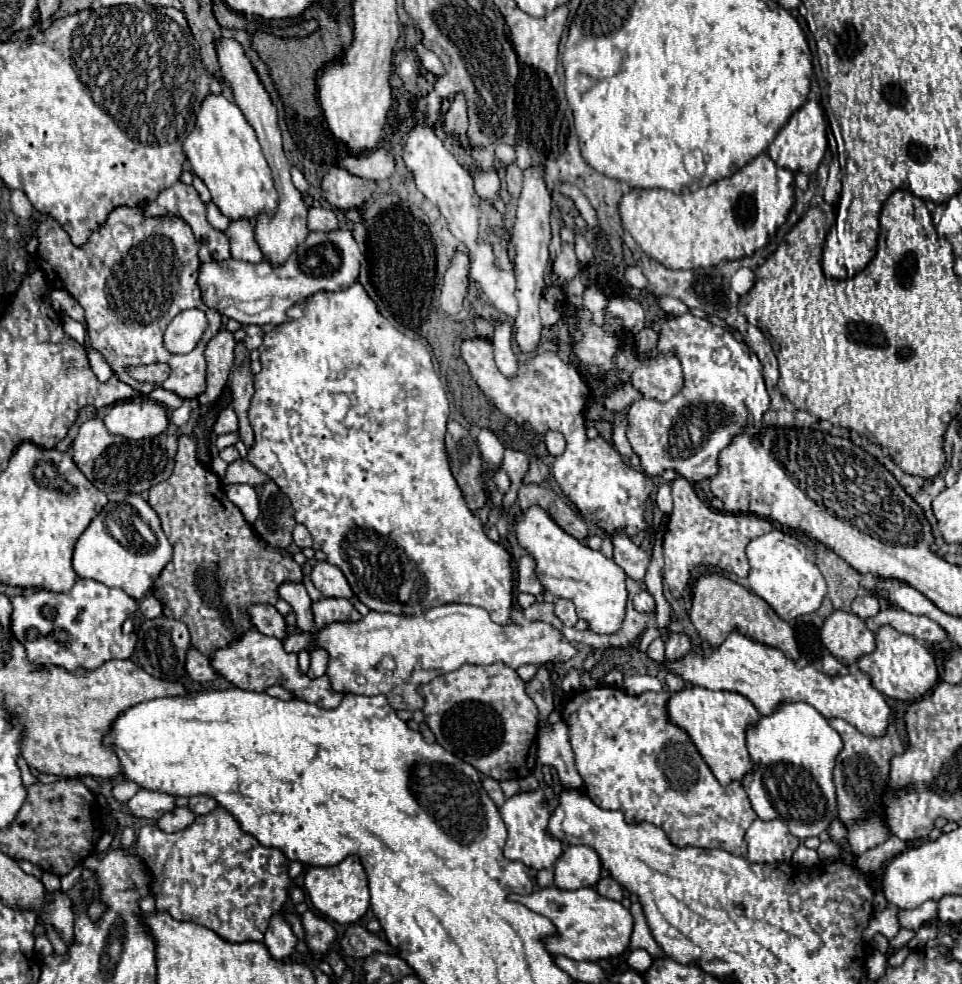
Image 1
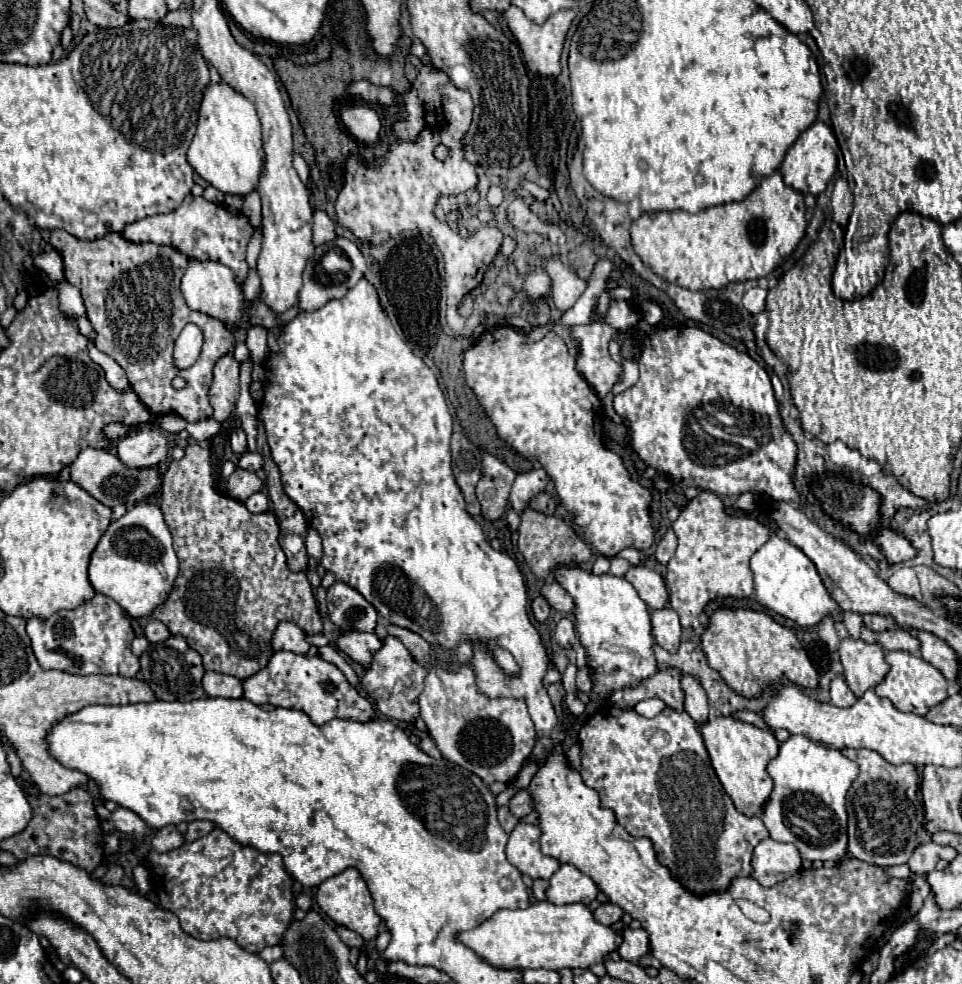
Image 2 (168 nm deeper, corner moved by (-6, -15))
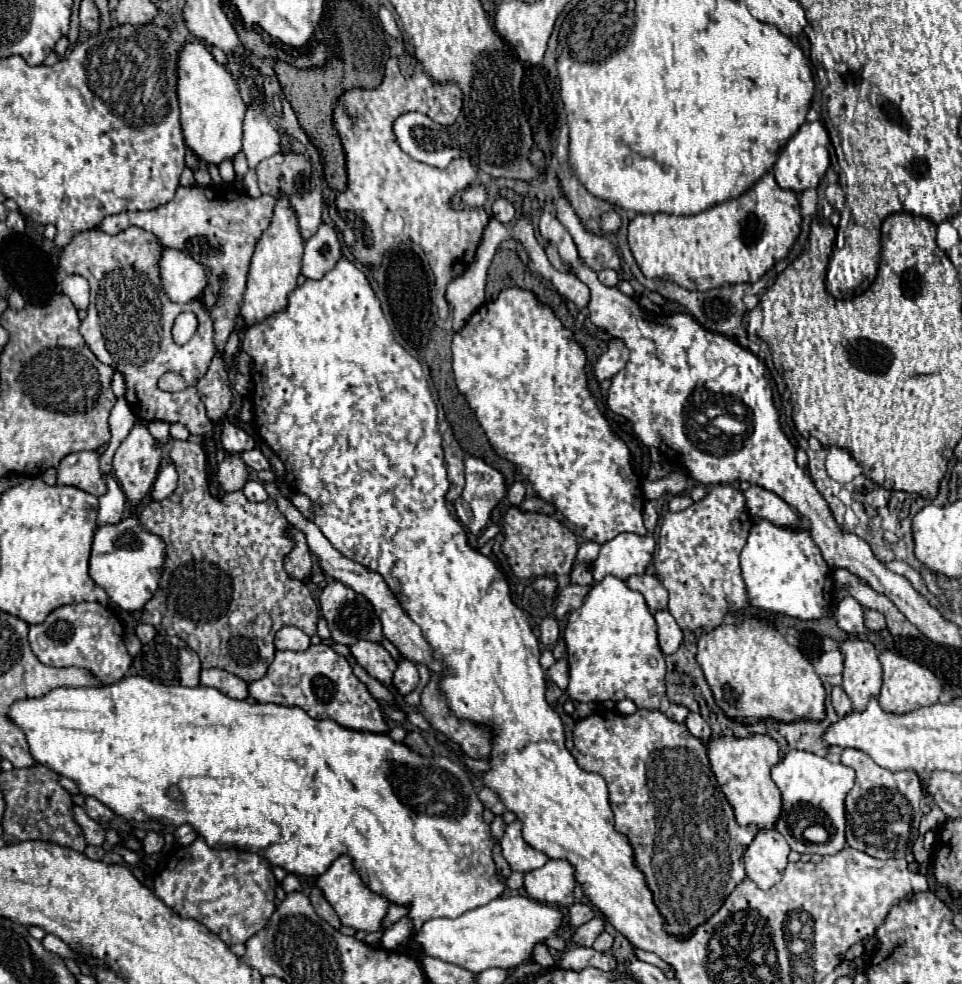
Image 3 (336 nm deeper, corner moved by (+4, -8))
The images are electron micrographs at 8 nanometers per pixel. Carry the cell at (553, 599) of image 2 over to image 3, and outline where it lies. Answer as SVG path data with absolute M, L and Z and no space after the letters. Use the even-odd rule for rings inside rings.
M568 585L566 589L560 591L560 597L558 597L558 615L556 620L560 621L566 613L578 609L586 597L586 593L590 591L590 585L588 587L582 587L582 585Z

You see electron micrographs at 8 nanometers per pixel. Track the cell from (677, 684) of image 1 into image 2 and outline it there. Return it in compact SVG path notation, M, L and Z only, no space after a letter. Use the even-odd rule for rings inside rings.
M682 674L680 686L684 690L684 710L694 718L696 724L702 724L708 718L708 696L700 680L696 680L696 676Z

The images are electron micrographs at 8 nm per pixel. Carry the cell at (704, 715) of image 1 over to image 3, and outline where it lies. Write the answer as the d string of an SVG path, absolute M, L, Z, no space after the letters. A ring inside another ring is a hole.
M754 735L748 739L734 739L734 737L712 737L708 743L708 757L710 757L710 765L712 771L716 775L718 785L722 787L728 803L734 809L736 821L738 825L756 825L758 829L774 829L774 821L778 821L780 813L782 813L782 797L780 797L780 789L774 785L774 781L770 779L770 769L780 761L782 753L780 747L776 745L776 741L768 735Z

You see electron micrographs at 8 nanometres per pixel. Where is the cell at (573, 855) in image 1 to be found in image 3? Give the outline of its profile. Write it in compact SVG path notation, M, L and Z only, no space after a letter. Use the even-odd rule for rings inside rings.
M550 859L544 867L524 875L524 889L528 897L554 907L570 907L574 903L574 887L574 869L568 861Z

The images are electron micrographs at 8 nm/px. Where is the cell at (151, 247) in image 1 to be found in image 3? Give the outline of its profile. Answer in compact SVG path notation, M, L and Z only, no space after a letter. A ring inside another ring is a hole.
M130 227L118 235L90 229L74 235L58 261L60 269L66 273L78 273L90 283L90 305L80 333L102 363L124 375L126 401L132 413L142 421L182 423L192 435L204 435L212 431L212 421L206 417L196 383L206 375L210 359L218 353L214 347L214 329L208 311L198 299L178 305L166 297L158 275L160 251L162 247L156 237L138 227ZM182 311L196 313L200 327L192 341L176 345L172 341L172 323ZM166 371L182 373L188 387L180 393L160 391L158 379Z

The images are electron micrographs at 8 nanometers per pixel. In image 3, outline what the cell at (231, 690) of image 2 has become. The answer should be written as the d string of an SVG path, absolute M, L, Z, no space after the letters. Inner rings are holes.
M204 669L200 675L200 685L216 687L218 691L222 691L224 695L234 697L234 699L248 697L248 683L224 669Z

